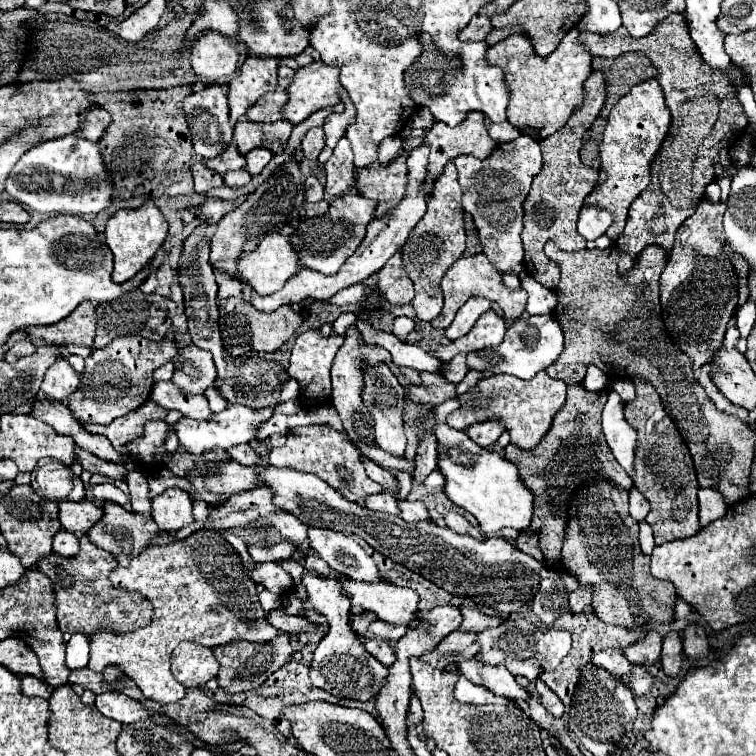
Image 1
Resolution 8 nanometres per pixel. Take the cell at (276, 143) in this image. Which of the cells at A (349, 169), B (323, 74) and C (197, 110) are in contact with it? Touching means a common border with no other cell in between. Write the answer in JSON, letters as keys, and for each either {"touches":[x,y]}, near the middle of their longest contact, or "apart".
{"A":"apart","B":{"touches":[289,121]},"C":{"touches":[233,133]}}

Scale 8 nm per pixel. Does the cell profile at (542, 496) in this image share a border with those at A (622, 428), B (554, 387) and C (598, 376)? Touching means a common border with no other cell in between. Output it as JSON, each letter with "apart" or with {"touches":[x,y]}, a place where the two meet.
{"A":{"touches":[606,440]},"B":{"touches":[548,429]},"C":{"touches":[591,390]}}

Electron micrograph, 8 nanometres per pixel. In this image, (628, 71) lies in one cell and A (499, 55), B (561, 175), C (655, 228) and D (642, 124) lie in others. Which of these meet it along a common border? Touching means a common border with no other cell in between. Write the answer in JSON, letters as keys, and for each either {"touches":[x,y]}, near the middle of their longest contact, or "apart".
{"A":{"touches":[591,63]},"B":{"touches":[605,88]},"C":{"touches":[629,52]},"D":{"touches":[628,92]}}

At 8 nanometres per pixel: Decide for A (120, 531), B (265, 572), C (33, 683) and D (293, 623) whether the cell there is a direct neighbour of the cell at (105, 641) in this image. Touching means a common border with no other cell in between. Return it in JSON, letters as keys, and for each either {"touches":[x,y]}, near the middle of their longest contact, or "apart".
{"A":{"touches":[133,558]},"B":{"touches":[252,579]},"C":"apart","D":{"touches":[270,623]}}

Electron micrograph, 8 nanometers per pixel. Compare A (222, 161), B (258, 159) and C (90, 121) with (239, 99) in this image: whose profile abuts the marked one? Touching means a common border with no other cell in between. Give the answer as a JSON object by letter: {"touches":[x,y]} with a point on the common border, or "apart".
{"A":"apart","B":"apart","C":"apart"}

